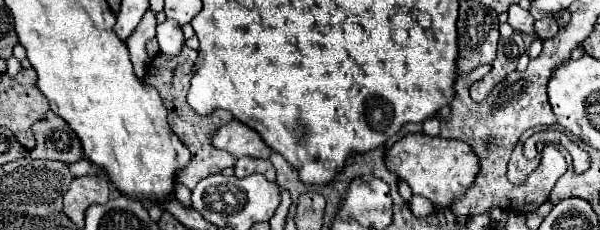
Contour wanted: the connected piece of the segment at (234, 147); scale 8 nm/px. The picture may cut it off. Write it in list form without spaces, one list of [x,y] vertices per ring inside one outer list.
[[[231,120],[229,124],[217,128],[211,136],[211,144],[219,150],[227,150],[235,158],[269,158],[271,154],[271,148],[261,140],[261,136],[237,120]]]

